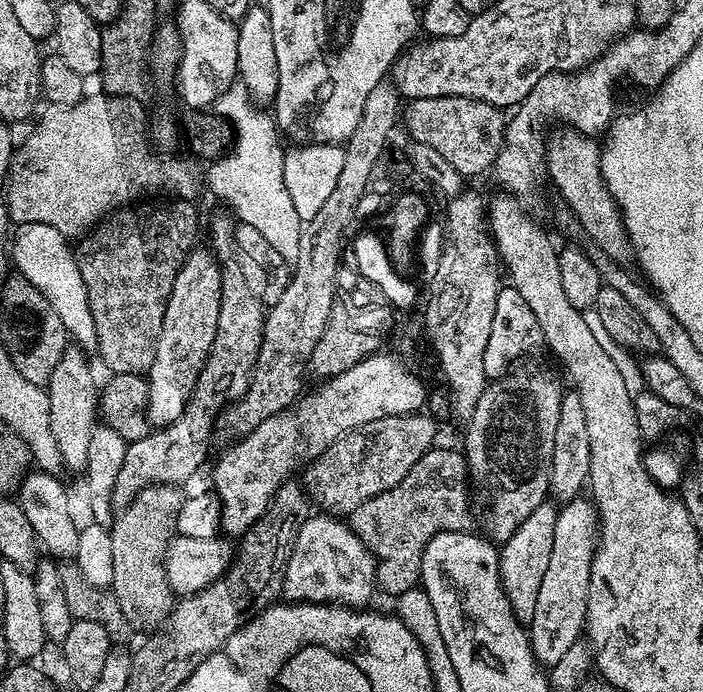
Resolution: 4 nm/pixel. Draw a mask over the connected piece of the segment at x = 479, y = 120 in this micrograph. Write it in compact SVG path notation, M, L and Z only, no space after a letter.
M443 96L442 98L418 98L407 101L402 112L402 128L409 132L415 143L425 144L438 150L442 158L462 178L480 176L496 163L496 156L504 144L506 116L493 104L487 104L465 96Z

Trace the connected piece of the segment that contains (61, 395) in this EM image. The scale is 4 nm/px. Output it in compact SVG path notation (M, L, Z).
M79 346L65 348L62 358L58 358L58 366L54 366L54 374L50 374L46 385L50 402L50 431L54 434L54 442L58 442L58 454L62 454L62 462L67 471L83 473L86 466L86 454L90 454L90 434L98 420L98 384L92 381L92 368L88 365L85 349Z

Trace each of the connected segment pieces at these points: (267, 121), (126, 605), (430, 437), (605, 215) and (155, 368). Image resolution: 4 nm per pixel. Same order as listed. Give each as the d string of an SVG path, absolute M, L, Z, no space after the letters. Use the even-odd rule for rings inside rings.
M234 82L223 92L216 100L214 110L218 116L232 123L234 139L232 147L209 165L211 167L208 170L208 180L206 176L207 189L209 186L214 195L227 203L225 205L239 223L253 226L254 230L281 254L284 261L294 264L298 258L298 245L301 242L304 221L298 218L298 210L295 209L290 192L286 189L284 172L286 150L280 144L281 137L275 119L253 103L244 84L239 82Z
M152 484L135 493L124 509L115 513L110 525L110 550L114 554L111 592L118 598L118 610L134 633L151 634L164 623L170 611L170 593L164 577L164 551L177 535L178 510L185 493L174 484Z
M425 414L387 416L366 426L358 426L339 436L321 456L307 465L302 487L317 509L350 514L362 502L390 490L410 474L418 462L437 443L436 424Z
M571 126L557 127L557 132L547 137L544 149L546 176L552 179L563 203L578 218L585 237L591 245L602 250L618 265L627 265L633 259L628 232L624 228L624 215L613 199L600 173L600 148L589 142Z
M189 251L174 278L174 286L166 302L166 314L162 318L162 330L154 350L154 362L146 373L148 422L152 426L173 424L182 410L186 410L186 402L190 402L198 374L202 374L210 346L214 346L214 334L218 334L220 266L211 251L196 251Z

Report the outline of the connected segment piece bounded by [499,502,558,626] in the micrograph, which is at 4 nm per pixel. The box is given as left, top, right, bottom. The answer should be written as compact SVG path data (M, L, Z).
M545 502L538 506L538 510L530 513L530 518L510 534L508 540L503 541L499 549L500 554L500 586L504 591L504 597L512 608L512 615L524 626L531 625L534 618L534 606L538 603L538 589L542 587L542 577L546 574L548 563L550 563L550 550L554 550L554 522L556 521L557 505Z

